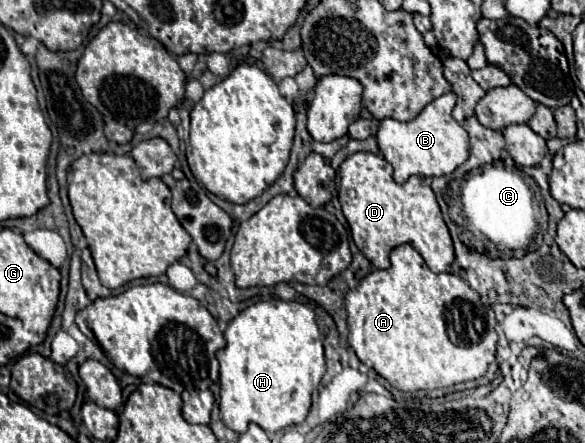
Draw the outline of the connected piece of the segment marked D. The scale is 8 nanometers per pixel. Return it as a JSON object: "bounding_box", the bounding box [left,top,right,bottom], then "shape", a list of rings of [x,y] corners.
{"bounding_box":[338,152,454,272],"shape":[[[356,152],[348,156],[340,166],[340,187],[338,199],[342,212],[348,220],[352,240],[358,246],[358,250],[372,262],[374,268],[388,268],[390,252],[400,244],[412,244],[428,264],[432,272],[446,272],[450,264],[454,262],[454,244],[448,232],[448,226],[442,218],[442,210],[438,206],[438,200],[432,192],[432,188],[424,182],[420,176],[410,176],[404,184],[396,184],[392,178],[392,166],[380,156],[372,152]]]}

